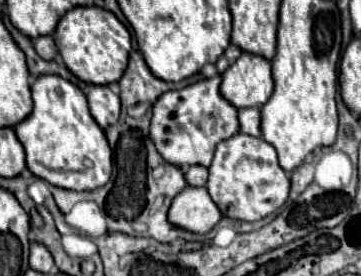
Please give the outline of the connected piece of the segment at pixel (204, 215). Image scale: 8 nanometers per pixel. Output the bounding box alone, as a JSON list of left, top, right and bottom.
[167,187,221,235]

